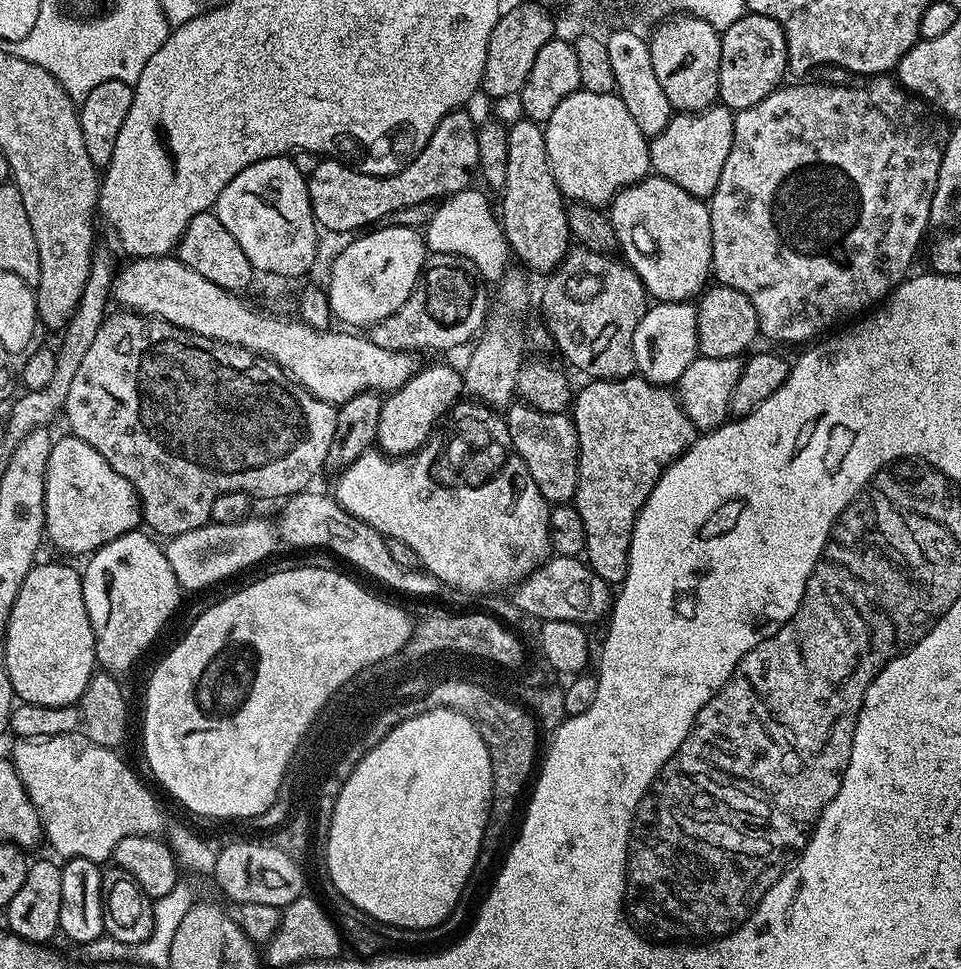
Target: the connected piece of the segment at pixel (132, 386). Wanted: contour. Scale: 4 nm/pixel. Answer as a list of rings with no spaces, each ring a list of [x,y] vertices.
[[[127,310],[114,312],[105,315],[90,350],[82,354],[82,363],[74,373],[74,382],[70,382],[70,394],[66,394],[62,416],[63,419],[68,419],[68,424],[72,427],[69,428],[71,435],[94,446],[94,450],[98,450],[98,454],[102,454],[102,458],[106,458],[106,462],[110,462],[110,466],[114,466],[114,470],[118,470],[118,474],[122,474],[122,478],[126,478],[126,482],[134,486],[134,490],[140,495],[143,523],[149,524],[157,537],[171,538],[178,534],[186,534],[186,530],[201,528],[209,523],[212,518],[210,506],[214,506],[214,498],[218,494],[245,492],[257,501],[279,501],[281,498],[293,496],[296,492],[305,491],[311,485],[308,483],[319,474],[320,468],[325,467],[327,451],[334,441],[337,405],[327,404],[322,398],[314,398],[314,394],[307,392],[301,384],[297,384],[273,360],[267,360],[258,352],[187,332],[170,322],[159,320],[156,316],[141,316],[139,312]]]

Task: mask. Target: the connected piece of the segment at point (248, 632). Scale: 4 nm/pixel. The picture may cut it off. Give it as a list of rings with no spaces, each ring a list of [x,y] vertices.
[[[288,568],[285,572],[272,572],[269,576],[264,576],[261,580],[256,580],[253,584],[248,584],[245,588],[240,588],[237,592],[232,592],[229,596],[221,598],[217,604],[212,604],[188,629],[184,632],[184,637],[165,654],[160,660],[160,665],[152,672],[152,677],[148,680],[148,689],[144,692],[144,760],[148,763],[148,768],[152,771],[152,776],[173,796],[174,799],[180,800],[180,804],[184,808],[189,808],[192,812],[197,812],[200,816],[213,816],[216,820],[236,820],[239,816],[253,818],[263,815],[272,804],[277,803],[278,793],[281,791],[276,787],[276,780],[286,780],[284,776],[284,760],[288,760],[288,756],[292,753],[292,744],[296,744],[296,740],[300,737],[300,732],[304,732],[304,724],[308,724],[308,720],[312,720],[312,712],[316,712],[316,708],[320,708],[320,704],[324,704],[324,696],[328,696],[328,692],[339,693],[345,687],[344,676],[352,676],[352,672],[356,672],[356,668],[361,668],[368,661],[381,661],[382,659],[393,659],[397,654],[403,653],[405,644],[412,639],[414,628],[412,629],[412,620],[399,608],[396,604],[391,604],[388,600],[383,600],[380,596],[375,596],[372,592],[367,592],[362,585],[356,580],[351,580],[348,576],[343,576],[340,572],[335,572],[332,568]]]

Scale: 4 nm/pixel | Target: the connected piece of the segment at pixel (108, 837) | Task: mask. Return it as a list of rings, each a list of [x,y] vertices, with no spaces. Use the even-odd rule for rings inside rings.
[[[39,736],[17,739],[10,759],[18,778],[40,816],[43,839],[60,858],[86,858],[97,862],[111,861],[118,842],[127,836],[154,836],[165,827],[166,817],[160,813],[152,792],[136,777],[136,772],[123,760],[119,751],[90,743],[84,736]]]

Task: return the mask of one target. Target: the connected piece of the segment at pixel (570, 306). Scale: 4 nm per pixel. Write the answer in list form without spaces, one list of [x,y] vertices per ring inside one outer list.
[[[579,246],[569,247],[557,271],[547,277],[544,293],[540,296],[540,308],[544,311],[543,327],[552,335],[552,344],[574,367],[585,372],[588,378],[597,380],[621,380],[623,376],[637,371],[638,361],[634,358],[634,330],[642,322],[650,307],[648,291],[633,268],[623,259],[606,252],[595,252]]]

